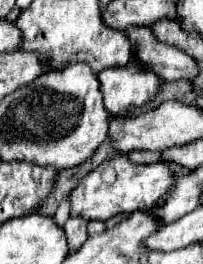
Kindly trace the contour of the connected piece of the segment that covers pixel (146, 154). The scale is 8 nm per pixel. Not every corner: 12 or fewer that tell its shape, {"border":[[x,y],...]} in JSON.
{"border":[[132,151],[128,157],[134,163],[156,163],[162,159],[154,151]]}

